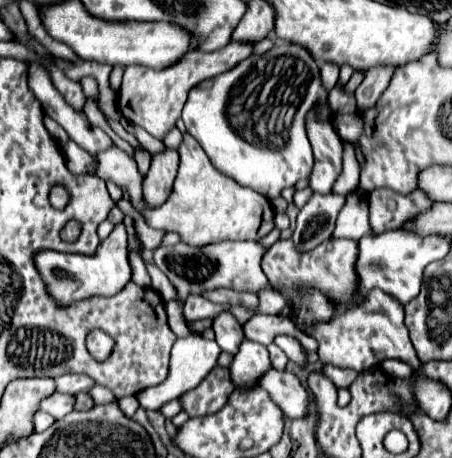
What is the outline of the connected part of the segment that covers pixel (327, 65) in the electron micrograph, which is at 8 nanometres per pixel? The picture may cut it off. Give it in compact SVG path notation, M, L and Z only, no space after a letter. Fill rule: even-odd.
M323 62L321 64L321 78L323 78L325 88L331 90L339 80L339 66L333 64L333 62Z

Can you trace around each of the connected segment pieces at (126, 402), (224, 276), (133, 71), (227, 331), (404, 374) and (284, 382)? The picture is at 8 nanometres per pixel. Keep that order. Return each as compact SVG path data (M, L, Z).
M129 396L129 398L121 398L117 404L119 404L121 412L123 412L127 418L131 418L131 416L135 414L135 410L139 408L139 402L137 402L137 398L135 398L135 396Z
M223 240L221 244L207 244L203 248L191 248L187 244L175 244L175 246L159 246L153 250L153 262L155 266L171 280L175 286L179 298L169 300L167 314L169 314L169 326L175 332L175 336L189 336L189 328L183 320L183 304L189 294L201 296L207 290L215 288L231 288L237 292L261 292L269 286L267 276L261 270L261 256L265 254L265 248L261 248L257 242L237 242L237 240Z
M229 42L225 48L215 50L215 52L189 52L185 58L181 58L177 64L173 64L165 70L153 70L153 68L139 66L139 64L127 66L123 84L117 92L121 114L129 122L151 132L153 136L167 136L175 128L175 122L181 118L181 110L183 110L189 90L207 78L219 76L219 74L235 68L235 64L249 58L251 50L253 50L251 44Z
M219 312L213 318L211 328L215 332L215 342L221 346L221 350L231 352L231 354L237 352L241 340L245 338L241 324L235 320L235 316L231 312Z
M385 360L379 367L391 378L407 378L412 374L412 368L400 360Z
M271 368L271 372L263 376L263 384L259 386L269 392L273 402L283 410L287 418L303 418L307 414L307 390L293 372Z

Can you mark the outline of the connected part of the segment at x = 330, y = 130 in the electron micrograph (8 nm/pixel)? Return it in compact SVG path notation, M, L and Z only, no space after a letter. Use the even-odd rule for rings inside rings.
M309 116L307 122L309 142L313 146L315 164L309 176L309 188L319 194L331 194L335 180L341 174L343 162L343 144L335 128L327 122L317 122L315 116Z

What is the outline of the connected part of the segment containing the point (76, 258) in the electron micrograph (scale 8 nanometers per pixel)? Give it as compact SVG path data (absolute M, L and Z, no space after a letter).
M117 224L115 230L105 240L101 240L95 254L87 256L57 250L39 250L35 254L35 266L45 280L49 296L57 302L59 308L65 308L65 304L75 304L91 296L113 296L123 290L125 284L131 280L131 266L127 254L127 232L123 224Z

